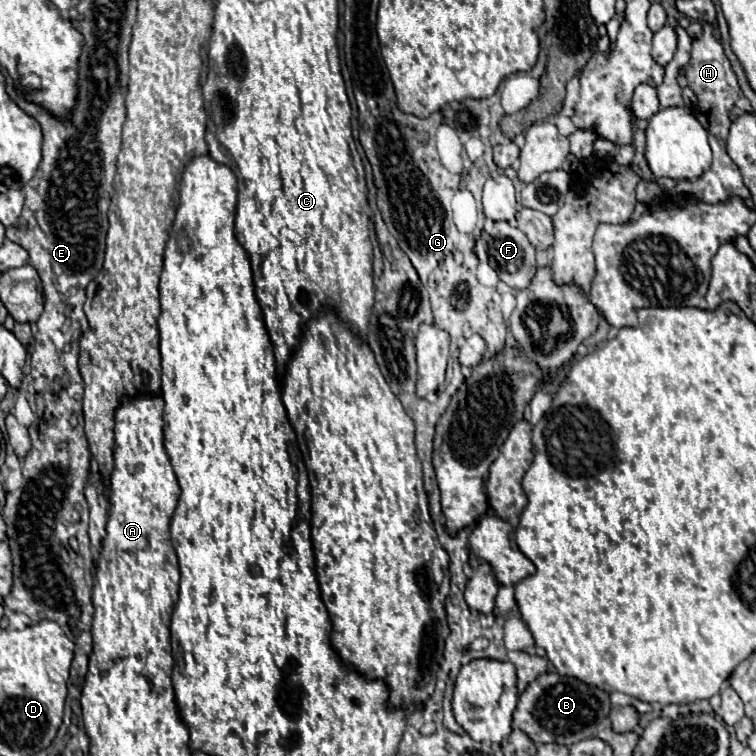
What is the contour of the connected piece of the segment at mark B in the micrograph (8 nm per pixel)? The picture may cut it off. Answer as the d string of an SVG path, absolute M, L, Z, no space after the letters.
M546 672L538 676L520 694L518 706L514 710L514 726L526 732L534 742L554 742L554 744L576 744L584 738L594 736L600 722L610 712L610 694L584 684L576 678L560 676L556 672Z

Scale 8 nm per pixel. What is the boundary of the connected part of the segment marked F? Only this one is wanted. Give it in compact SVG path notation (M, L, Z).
M492 222L492 228L484 230L474 244L474 254L484 260L488 258L490 266L498 272L500 280L512 288L528 288L532 276L536 274L536 250L532 248L530 240L518 228L510 226L508 222Z

